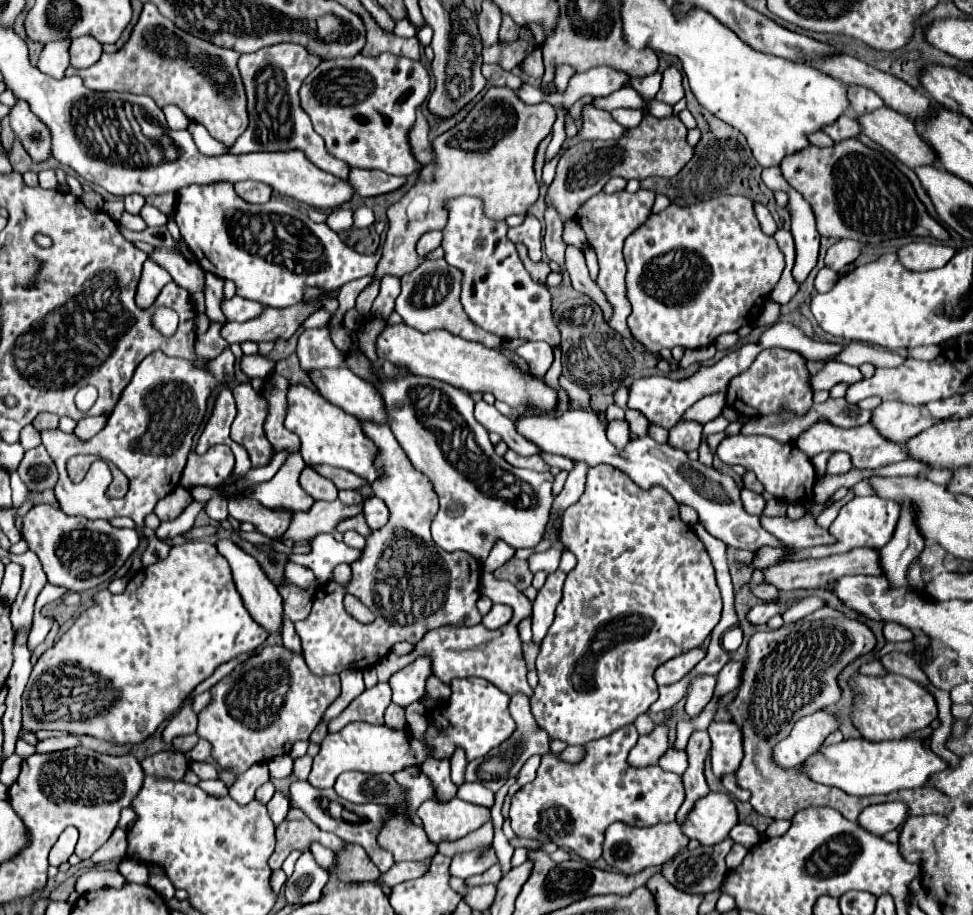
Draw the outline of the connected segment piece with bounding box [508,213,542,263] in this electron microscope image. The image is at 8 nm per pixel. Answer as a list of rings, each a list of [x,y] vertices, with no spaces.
[[[526,213],[524,217],[524,223],[518,225],[518,227],[512,227],[508,229],[508,239],[512,243],[524,243],[526,249],[528,249],[528,257],[538,263],[542,259],[542,249],[540,249],[540,241],[542,241],[542,225],[540,221],[532,215],[532,213]]]

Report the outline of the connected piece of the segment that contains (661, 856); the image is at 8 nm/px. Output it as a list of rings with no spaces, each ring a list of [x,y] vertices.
[[[612,823],[608,833],[606,833],[606,839],[604,839],[604,845],[602,845],[602,857],[604,861],[620,871],[620,873],[638,873],[646,867],[652,867],[652,865],[664,865],[668,863],[682,847],[686,847],[688,839],[684,837],[682,829],[678,823],[660,823],[660,825],[652,825],[652,827],[632,827],[632,825],[624,825],[624,823]]]

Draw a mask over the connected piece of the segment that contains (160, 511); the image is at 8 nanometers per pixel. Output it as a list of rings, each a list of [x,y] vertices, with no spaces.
[[[178,485],[174,491],[170,491],[166,497],[162,497],[162,499],[156,503],[154,513],[158,515],[160,521],[172,521],[172,519],[176,519],[176,517],[184,511],[184,507],[186,507],[190,501],[192,501],[192,495],[190,495],[190,499],[188,499],[188,491]]]

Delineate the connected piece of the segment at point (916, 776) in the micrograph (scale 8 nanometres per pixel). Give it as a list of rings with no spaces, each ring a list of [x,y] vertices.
[[[864,737],[860,739],[844,739],[836,745],[822,745],[818,753],[808,757],[804,763],[804,771],[810,779],[822,785],[838,787],[850,795],[866,797],[878,793],[892,793],[900,789],[924,787],[930,777],[938,771],[944,771],[948,763],[938,757],[932,749],[924,747],[924,739],[898,739],[898,741],[878,741],[872,743]]]

